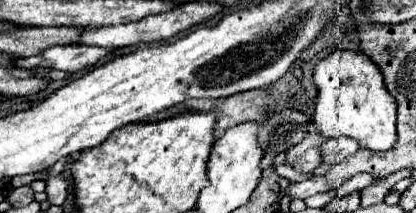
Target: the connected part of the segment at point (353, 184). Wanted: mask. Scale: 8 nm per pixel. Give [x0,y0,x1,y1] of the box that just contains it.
[336,173,375,197]

